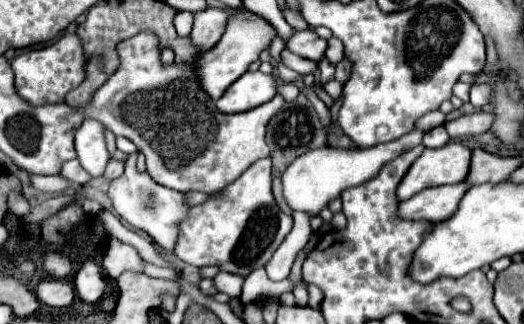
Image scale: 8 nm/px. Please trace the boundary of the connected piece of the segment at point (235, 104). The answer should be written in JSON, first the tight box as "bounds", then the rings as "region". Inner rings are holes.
{"bounds":[216,71,276,113],"region":[[[246,71],[238,81],[234,81],[226,93],[216,101],[222,113],[242,113],[250,111],[276,95],[276,77],[264,75],[260,71]]]}

